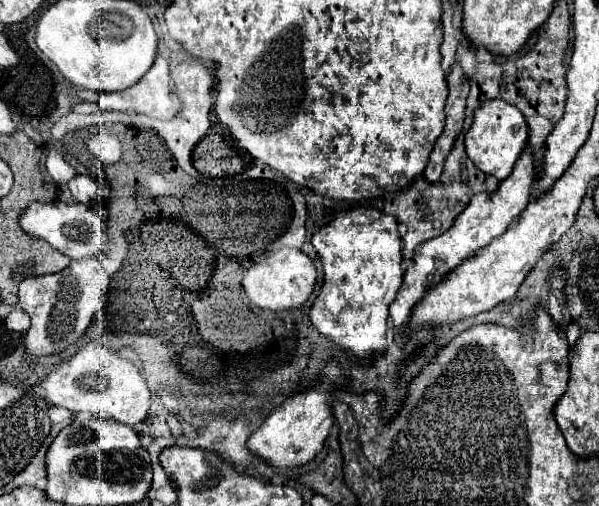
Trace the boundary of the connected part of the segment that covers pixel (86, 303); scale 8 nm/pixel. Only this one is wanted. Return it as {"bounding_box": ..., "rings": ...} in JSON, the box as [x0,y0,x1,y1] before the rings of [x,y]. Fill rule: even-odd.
{"bounding_box":[19,254,109,358],"rings":[[[101,254],[83,258],[81,262],[71,262],[57,274],[25,278],[19,286],[19,304],[31,316],[31,328],[25,336],[29,356],[39,358],[61,354],[71,342],[75,344],[101,308],[107,286],[109,276],[101,266]]]}

